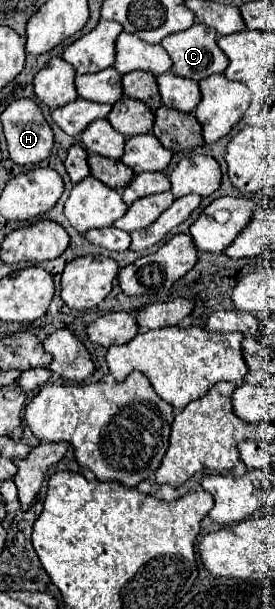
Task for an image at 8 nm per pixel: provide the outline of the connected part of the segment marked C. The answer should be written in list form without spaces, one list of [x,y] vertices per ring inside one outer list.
[[[194,23],[182,33],[164,37],[162,47],[172,59],[172,71],[194,81],[222,73],[228,65],[226,55],[216,45],[216,31],[200,23]]]

